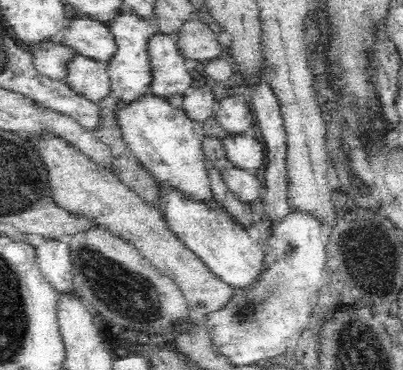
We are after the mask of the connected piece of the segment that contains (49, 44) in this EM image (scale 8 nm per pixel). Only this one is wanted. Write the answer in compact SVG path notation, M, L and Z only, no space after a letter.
M44 39L28 47L32 53L32 66L41 75L52 80L66 81L68 78L68 64L79 56L76 48L68 46L64 41Z

